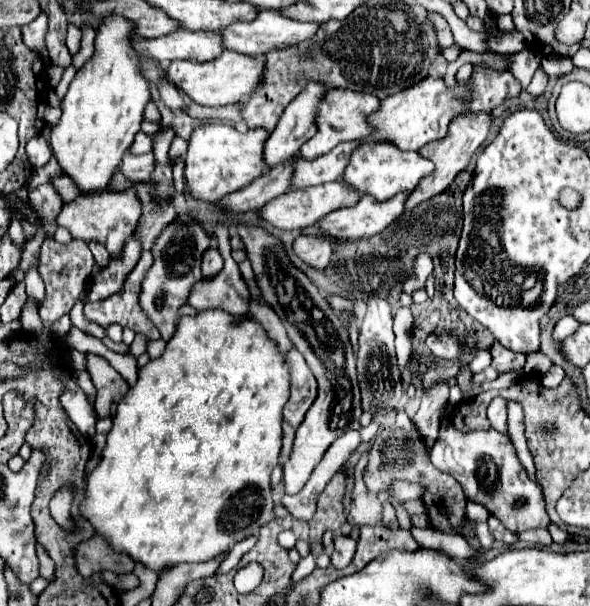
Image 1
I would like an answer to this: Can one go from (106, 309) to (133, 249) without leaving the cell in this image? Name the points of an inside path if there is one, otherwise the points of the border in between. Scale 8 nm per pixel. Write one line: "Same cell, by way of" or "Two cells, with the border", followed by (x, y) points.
Two cells, with the border (85, 301), (98, 302), (114, 293), (120, 292), (127, 279), (127, 274), (130, 274), (132, 269), (138, 264), (143, 250)

